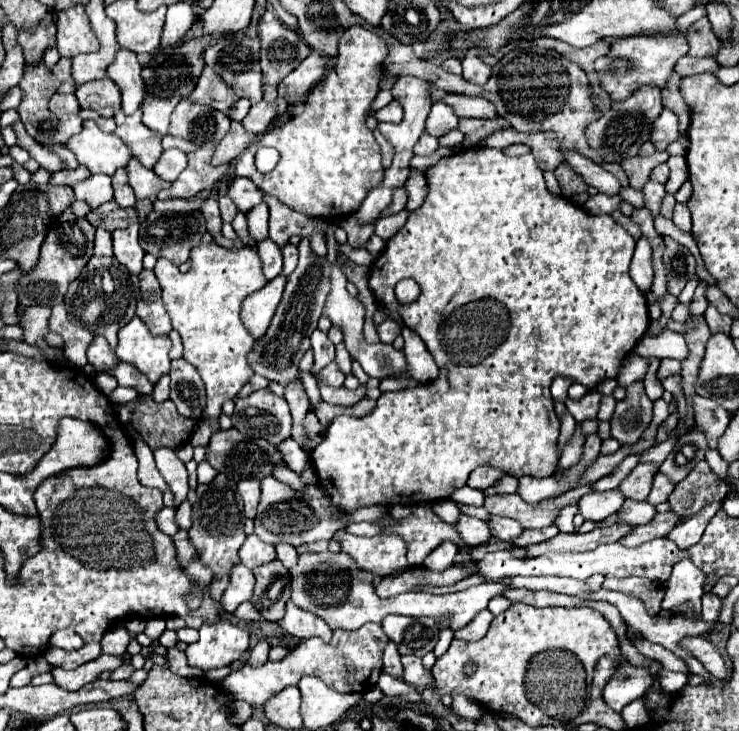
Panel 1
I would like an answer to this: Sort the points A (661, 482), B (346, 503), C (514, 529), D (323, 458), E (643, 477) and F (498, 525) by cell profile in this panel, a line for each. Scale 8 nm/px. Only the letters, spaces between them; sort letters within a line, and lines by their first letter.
A
B D
C F
E

